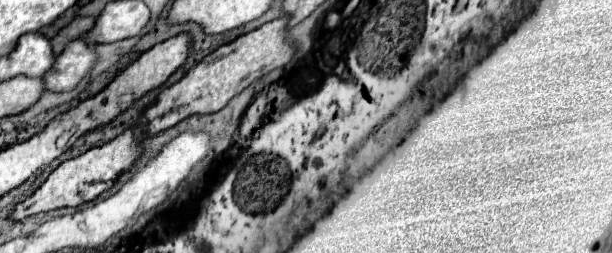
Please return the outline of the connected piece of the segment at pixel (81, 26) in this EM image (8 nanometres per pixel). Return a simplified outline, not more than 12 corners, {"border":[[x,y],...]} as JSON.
{"border":[[74,18],[50,40],[58,56],[68,42],[84,38],[94,18]]}

